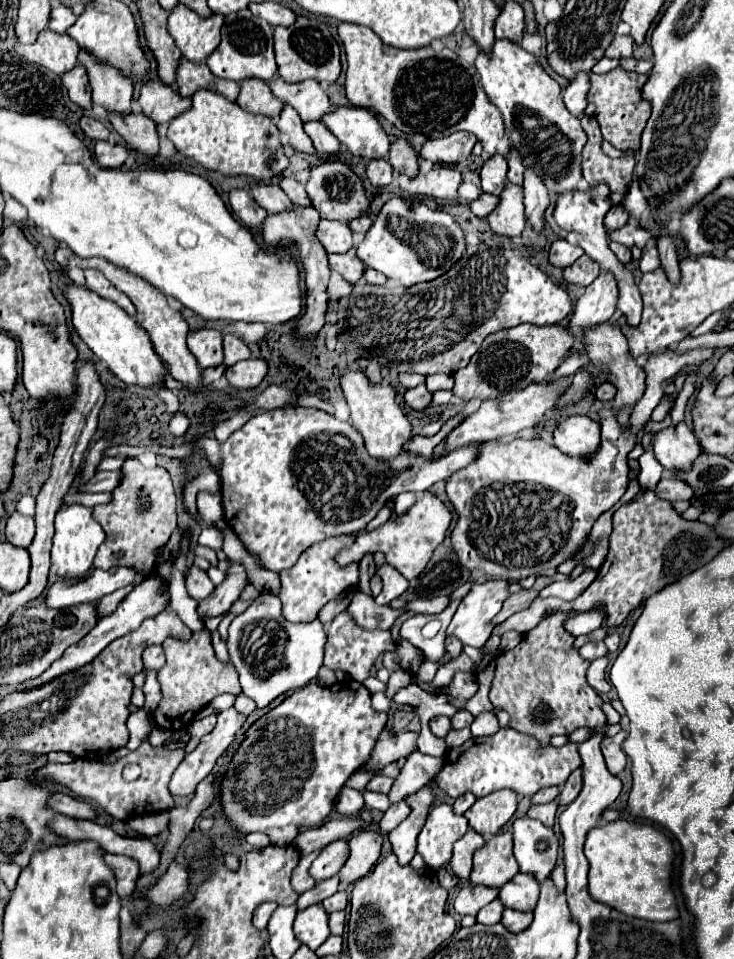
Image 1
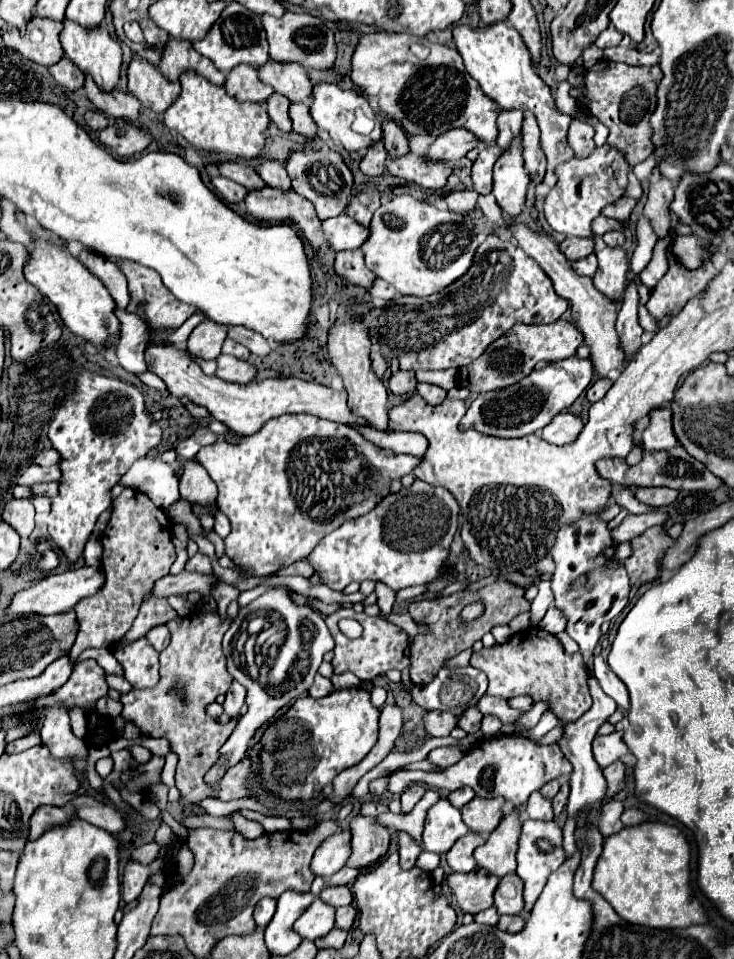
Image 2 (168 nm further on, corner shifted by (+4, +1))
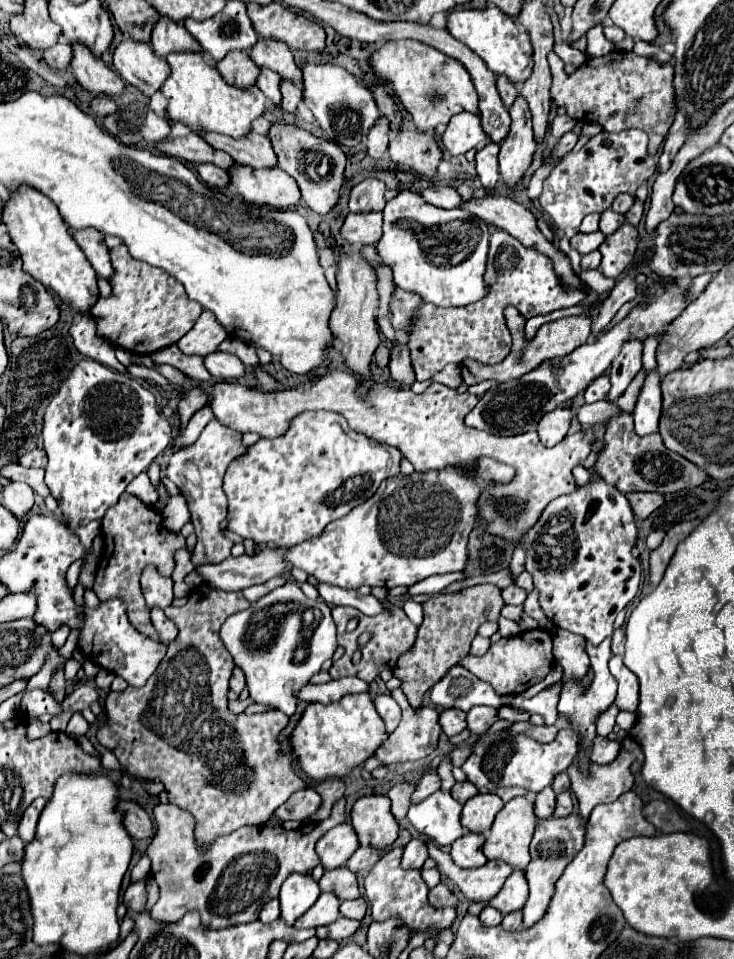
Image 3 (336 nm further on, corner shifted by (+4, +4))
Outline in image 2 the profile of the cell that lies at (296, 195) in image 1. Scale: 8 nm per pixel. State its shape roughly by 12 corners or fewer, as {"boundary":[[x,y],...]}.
{"boundary":[[262,160],[256,172],[268,186],[292,186],[282,160]]}

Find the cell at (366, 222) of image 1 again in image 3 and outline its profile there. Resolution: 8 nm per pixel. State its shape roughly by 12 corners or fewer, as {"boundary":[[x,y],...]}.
{"boundary":[[364,179],[350,191],[352,213],[382,211],[386,185]]}

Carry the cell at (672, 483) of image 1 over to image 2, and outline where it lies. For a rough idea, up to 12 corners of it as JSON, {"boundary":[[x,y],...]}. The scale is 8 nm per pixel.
{"boundary":[[640,488],[634,494],[642,504],[664,508],[678,492],[668,488]]}

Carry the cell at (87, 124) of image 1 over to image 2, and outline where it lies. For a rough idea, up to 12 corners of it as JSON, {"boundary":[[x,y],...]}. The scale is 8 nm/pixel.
{"boundary":[[88,110],[84,118],[92,130],[104,130],[108,118],[98,110]]}

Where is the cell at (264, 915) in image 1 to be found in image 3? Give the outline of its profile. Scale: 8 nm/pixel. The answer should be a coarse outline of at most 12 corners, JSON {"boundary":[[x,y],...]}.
{"boundary":[[272,899],[260,911],[262,923],[272,923],[280,917],[278,899]]}

